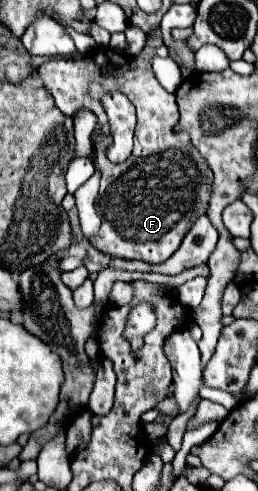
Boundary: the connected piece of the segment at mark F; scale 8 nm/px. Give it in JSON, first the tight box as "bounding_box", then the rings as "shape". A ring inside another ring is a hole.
{"bounding_box":[37,36,213,262],"shape":[[[147,36],[145,48],[135,58],[123,56],[109,46],[97,46],[79,62],[51,60],[37,68],[63,114],[73,118],[79,109],[87,108],[98,118],[95,128],[101,128],[108,136],[93,144],[93,164],[101,172],[101,186],[95,198],[101,228],[89,238],[89,242],[99,252],[125,260],[151,262],[153,258],[169,258],[179,248],[195,220],[207,214],[211,198],[213,172],[207,166],[207,160],[203,160],[199,150],[191,144],[187,132],[173,130],[179,122],[175,94],[169,94],[159,86],[151,70],[151,60],[159,46],[163,46],[163,38]],[[111,91],[123,92],[133,102],[139,120],[133,152],[121,164],[109,162],[106,154],[112,138],[101,96]]]}

